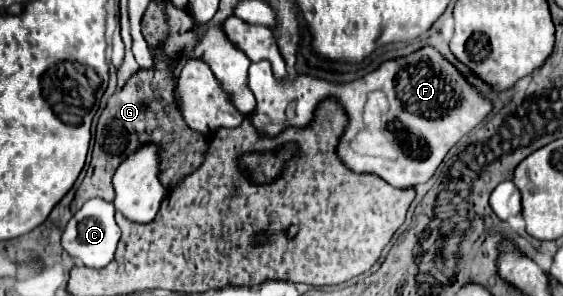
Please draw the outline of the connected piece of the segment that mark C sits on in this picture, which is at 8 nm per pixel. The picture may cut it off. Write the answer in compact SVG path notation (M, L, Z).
M90 199L68 221L62 233L62 247L68 251L68 255L80 259L86 267L102 269L114 259L118 239L120 239L120 229L114 221L114 205L104 199Z

